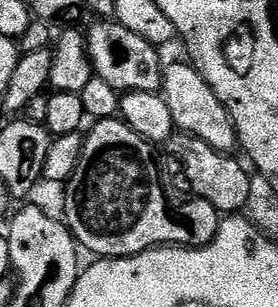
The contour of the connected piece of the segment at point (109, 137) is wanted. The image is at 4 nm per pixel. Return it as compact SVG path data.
M121 118L100 119L93 124L94 128L90 132L85 132L82 141L82 152L80 153L80 161L76 165L76 169L72 173L70 182L65 184L66 191L66 215L64 214L64 222L70 228L70 232L74 234L78 241L79 248L88 250L94 254L94 257L105 257L107 259L127 259L130 255L139 255L145 251L152 251L156 247L206 247L216 237L218 225L220 222L220 212L214 208L208 201L203 199L187 198L182 203L174 203L170 207L170 195L167 184L164 182L163 172L160 170L160 155L156 152L155 144L150 143L144 137L140 137L140 133L136 133L129 125L123 123Z

